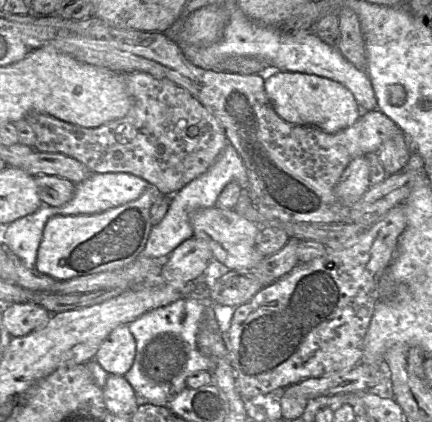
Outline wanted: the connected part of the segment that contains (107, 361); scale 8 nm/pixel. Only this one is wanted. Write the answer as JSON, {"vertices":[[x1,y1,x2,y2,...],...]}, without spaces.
{"vertices":[[123,324,107,336,94,358,109,375,124,376,133,365,135,354,135,338,129,325]]}

